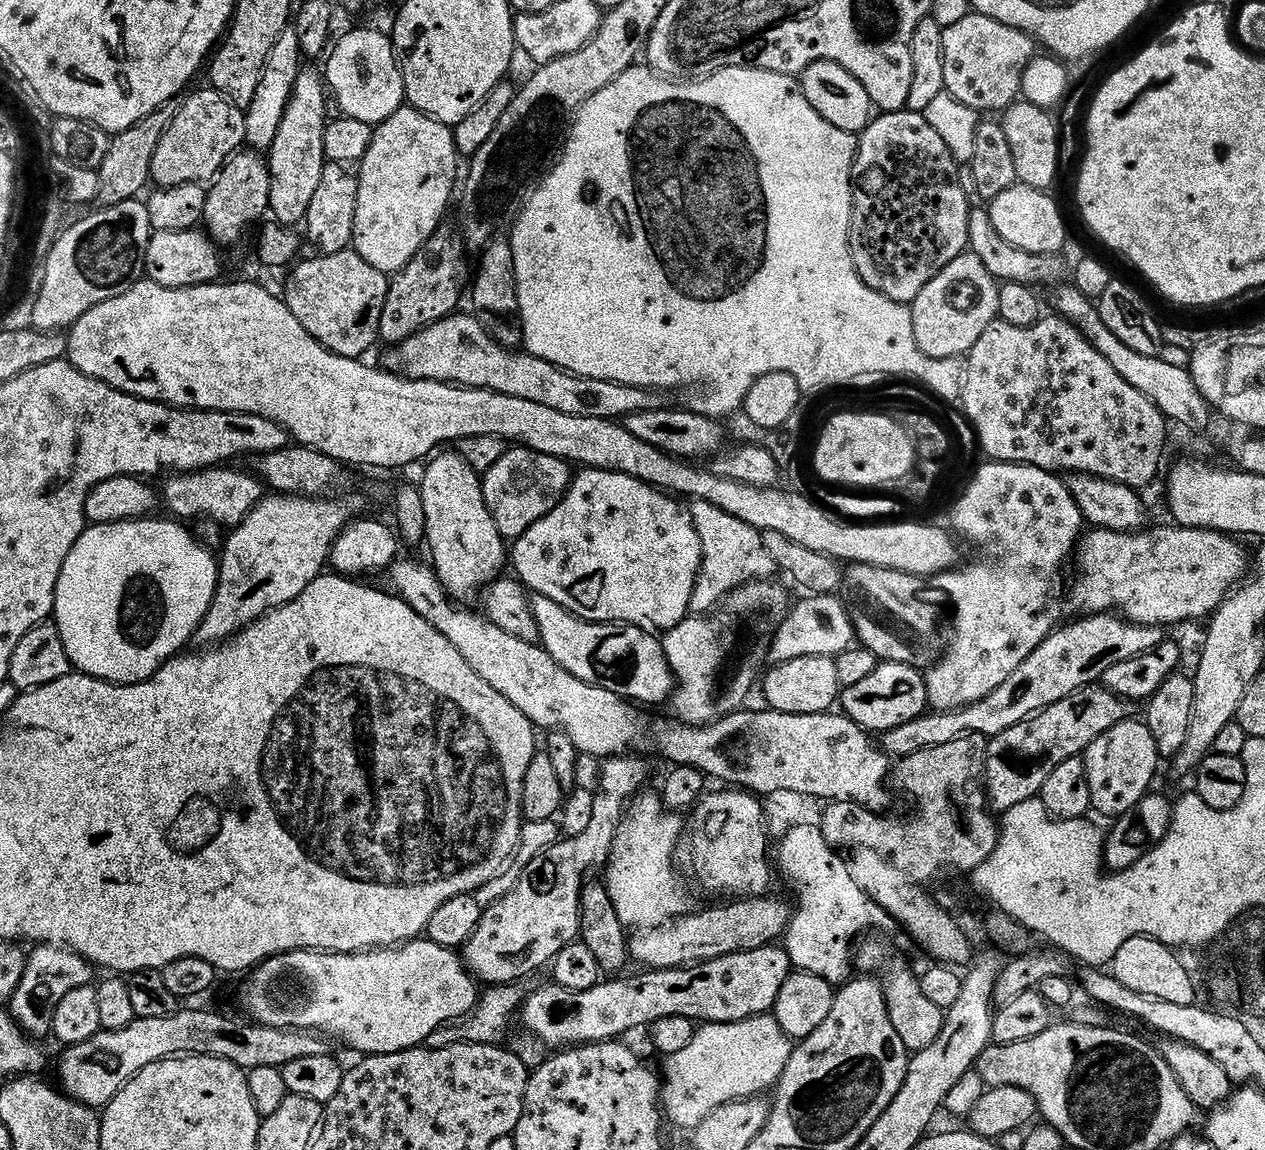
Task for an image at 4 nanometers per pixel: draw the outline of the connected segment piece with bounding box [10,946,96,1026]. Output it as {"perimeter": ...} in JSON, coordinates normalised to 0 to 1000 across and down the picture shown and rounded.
{"perimeter":[[[30,823],[27,827],[24,826],[21,830],[21,843],[18,850],[15,854],[12,864],[8,872],[9,883],[18,891],[25,890],[32,891],[34,885],[42,879],[52,864],[63,859],[70,858],[74,853],[74,839],[70,839],[69,835],[61,828],[55,825],[35,824],[38,823]]]}

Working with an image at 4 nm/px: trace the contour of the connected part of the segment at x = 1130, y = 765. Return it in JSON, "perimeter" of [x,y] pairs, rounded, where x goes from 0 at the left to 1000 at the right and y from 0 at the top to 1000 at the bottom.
{"perimeter":[[[891,624],[862,645],[858,650],[858,664],[862,669],[860,682],[863,685],[864,703],[883,711],[908,691],[910,685],[908,684],[914,675],[914,667],[919,663],[914,641],[904,628]]]}

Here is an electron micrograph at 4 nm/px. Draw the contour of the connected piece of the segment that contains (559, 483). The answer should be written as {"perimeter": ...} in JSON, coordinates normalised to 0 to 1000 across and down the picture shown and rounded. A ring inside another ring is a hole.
{"perimeter":[[[417,391],[408,392],[411,393],[399,392],[398,397],[387,405],[387,409],[381,414],[386,445],[396,466],[399,468],[412,466],[418,456],[431,449],[438,436],[449,427],[451,420],[451,410],[445,403],[445,399],[443,401],[436,397],[420,397]]]}

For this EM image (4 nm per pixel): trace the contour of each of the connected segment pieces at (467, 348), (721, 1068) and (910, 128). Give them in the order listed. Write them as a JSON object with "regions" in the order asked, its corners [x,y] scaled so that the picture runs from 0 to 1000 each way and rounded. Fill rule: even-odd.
{"regions":[[[[358,273],[352,276],[351,278],[341,282],[325,291],[317,295],[313,304],[308,305],[302,314],[303,319],[324,331],[342,332],[342,330],[354,330],[357,327],[364,327],[366,323],[376,323],[376,327],[383,338],[395,341],[398,344],[406,344],[410,348],[418,348],[428,353],[435,353],[438,357],[444,357],[447,360],[457,360],[463,362],[462,347],[463,347],[463,330],[456,329],[435,315],[432,315],[427,310],[422,310],[420,313],[405,313],[405,304],[392,297],[387,291],[387,286],[379,282],[373,275],[364,275]]],[[[610,882],[591,884],[591,887],[554,890],[542,910],[524,921],[524,970],[539,981],[549,981],[557,977],[564,963],[575,960],[574,951],[580,950],[580,944],[593,944],[594,936],[599,936],[599,944],[601,941],[606,941],[613,945],[624,926],[627,910],[627,905]],[[560,944],[564,944],[562,953],[560,953]]],[[[715,96],[714,97],[700,97],[693,100],[689,107],[681,116],[678,122],[678,131],[675,140],[675,188],[678,192],[678,198],[683,201],[689,219],[692,222],[694,229],[699,232],[702,239],[702,244],[697,248],[699,257],[703,257],[713,264],[720,265],[726,255],[730,251],[732,245],[735,245],[738,240],[756,223],[759,223],[766,215],[765,212],[765,170],[763,165],[756,160],[756,139],[752,136],[750,126],[746,124],[746,118],[735,110],[734,101],[730,97]]]]}

